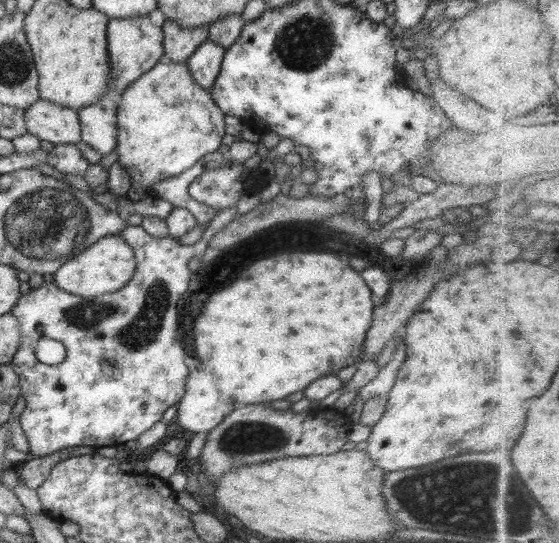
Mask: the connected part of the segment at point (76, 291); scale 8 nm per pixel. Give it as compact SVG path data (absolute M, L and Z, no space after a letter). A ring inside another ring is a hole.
M122 236L102 237L82 253L63 263L53 273L53 282L66 293L90 299L123 289L134 276L136 264L135 253Z

